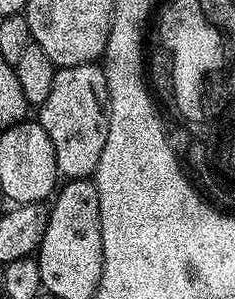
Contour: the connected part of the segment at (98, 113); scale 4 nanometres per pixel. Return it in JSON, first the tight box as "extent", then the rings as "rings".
{"extent":[37,64,109,179],"rings":[[[98,64],[74,65],[56,68],[53,75],[53,88],[45,98],[45,103],[38,106],[37,120],[45,127],[49,143],[53,143],[53,155],[57,155],[57,167],[60,178],[87,179],[94,174],[97,163],[101,163],[101,151],[105,151],[105,139],[109,135],[109,102],[107,100],[107,80]]]}

